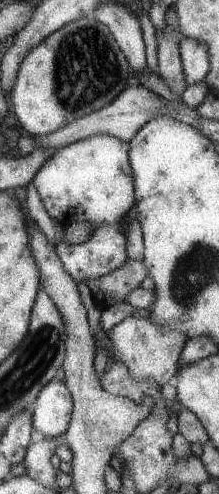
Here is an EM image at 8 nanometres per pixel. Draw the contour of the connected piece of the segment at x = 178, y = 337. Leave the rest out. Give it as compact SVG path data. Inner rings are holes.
M128 316L121 319L108 331L108 337L113 346L113 357L120 360L129 369L134 379L154 380L160 389L168 382L173 382L179 369L179 357L188 339L185 333L170 330L165 326L157 326L147 319L136 319Z

